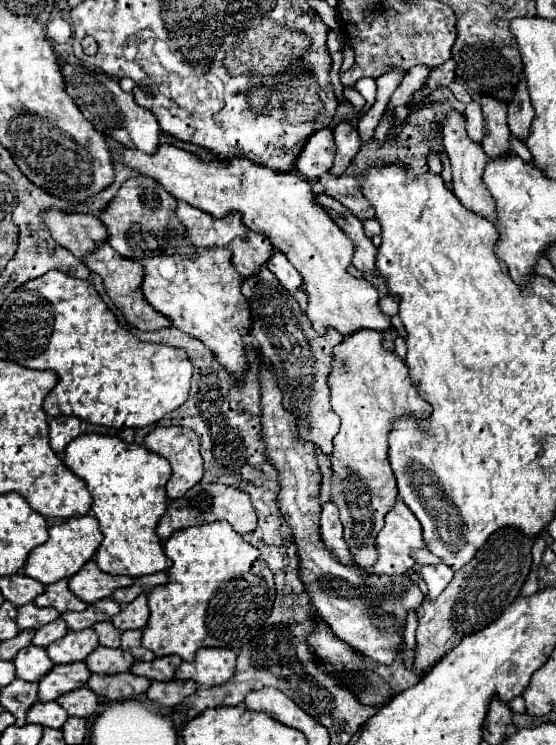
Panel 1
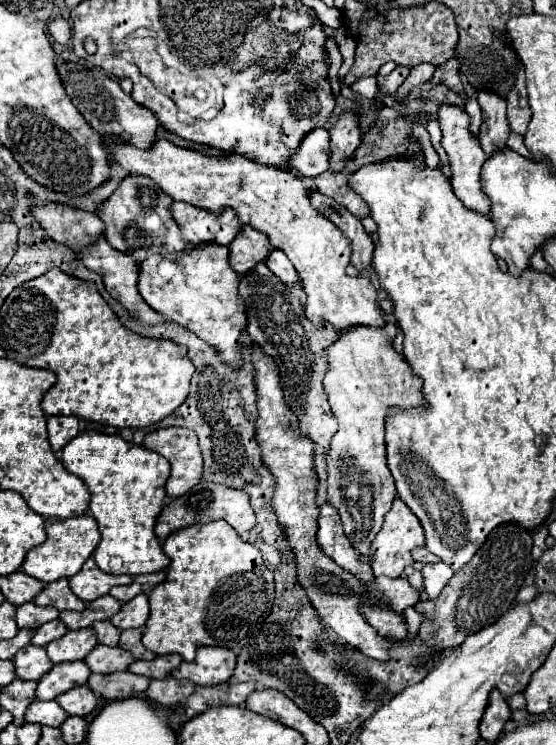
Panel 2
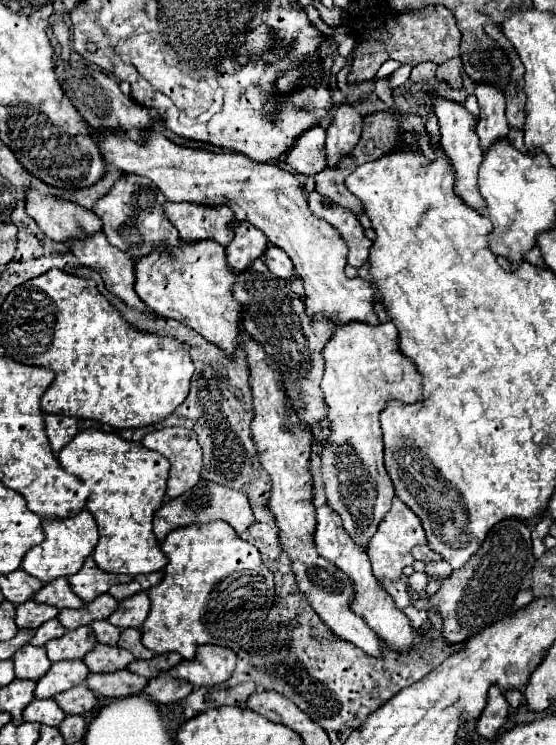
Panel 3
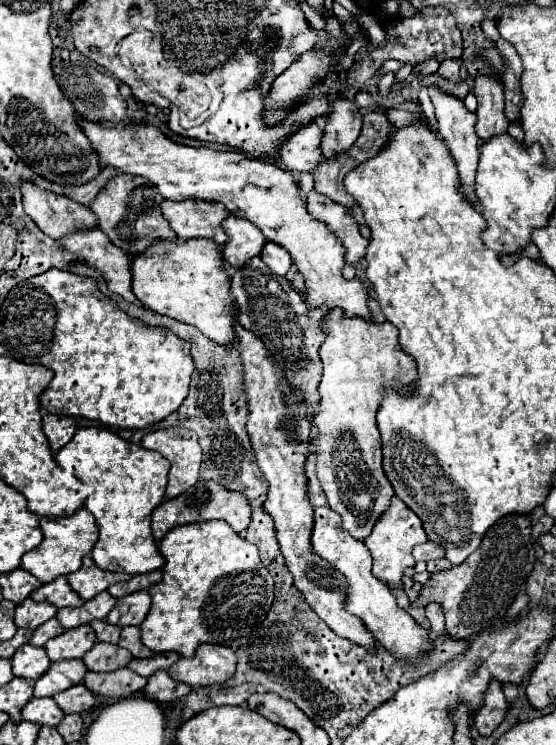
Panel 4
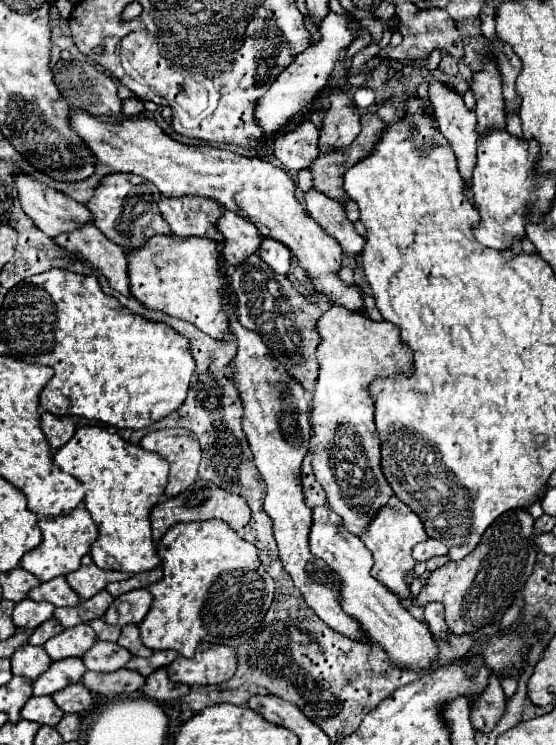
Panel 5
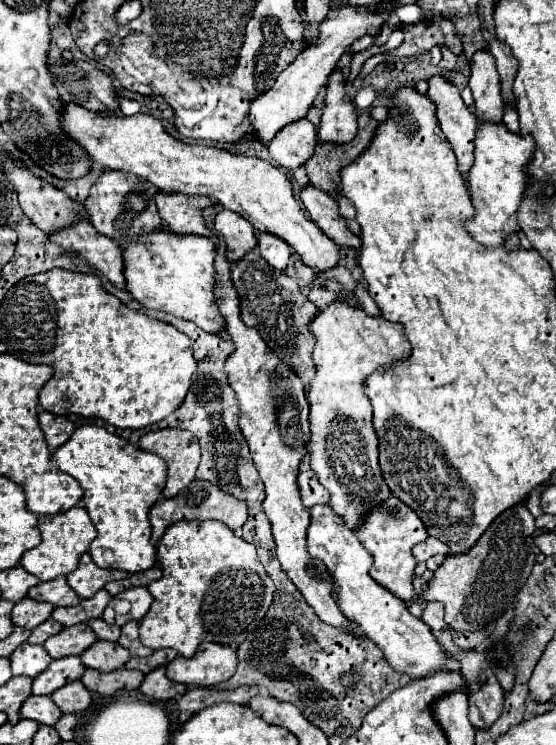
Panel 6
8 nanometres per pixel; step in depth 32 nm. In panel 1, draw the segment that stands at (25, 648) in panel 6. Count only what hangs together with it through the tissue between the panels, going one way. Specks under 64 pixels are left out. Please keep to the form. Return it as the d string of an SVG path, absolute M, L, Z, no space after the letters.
M30 644L18 652L14 666L16 666L18 678L28 680L28 682L40 682L52 670L54 664L48 658L46 648Z

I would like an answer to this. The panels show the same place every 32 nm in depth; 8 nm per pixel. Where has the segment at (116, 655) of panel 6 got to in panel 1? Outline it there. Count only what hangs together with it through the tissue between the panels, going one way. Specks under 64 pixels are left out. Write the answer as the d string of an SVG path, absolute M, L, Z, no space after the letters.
M96 648L96 652L92 652L92 656L88 656L86 666L90 668L90 672L94 674L120 674L130 670L130 666L134 664L134 656L126 650L120 648Z

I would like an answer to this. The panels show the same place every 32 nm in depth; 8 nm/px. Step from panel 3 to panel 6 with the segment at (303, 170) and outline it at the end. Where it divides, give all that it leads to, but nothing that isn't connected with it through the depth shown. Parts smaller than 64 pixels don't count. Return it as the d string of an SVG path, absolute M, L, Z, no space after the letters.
M298 120L282 128L276 138L268 144L268 152L274 162L288 170L296 170L314 156L314 146L318 142L318 130L312 122Z

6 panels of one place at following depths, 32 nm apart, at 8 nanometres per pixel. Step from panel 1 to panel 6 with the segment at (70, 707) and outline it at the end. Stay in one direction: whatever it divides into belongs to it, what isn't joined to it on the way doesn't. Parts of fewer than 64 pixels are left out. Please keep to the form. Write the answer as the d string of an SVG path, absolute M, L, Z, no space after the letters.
M80 680L76 684L68 684L68 688L60 688L60 692L54 692L50 698L64 714L82 712L92 704L92 696Z

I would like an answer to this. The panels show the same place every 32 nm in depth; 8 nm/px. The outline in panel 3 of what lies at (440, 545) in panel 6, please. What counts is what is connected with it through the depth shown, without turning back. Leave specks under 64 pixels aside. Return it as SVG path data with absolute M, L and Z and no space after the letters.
M424 544L424 546L416 546L416 548L412 550L412 556L414 556L416 560L422 560L422 562L434 562L434 560L440 560L440 556L436 556L436 552L432 552L426 544Z

